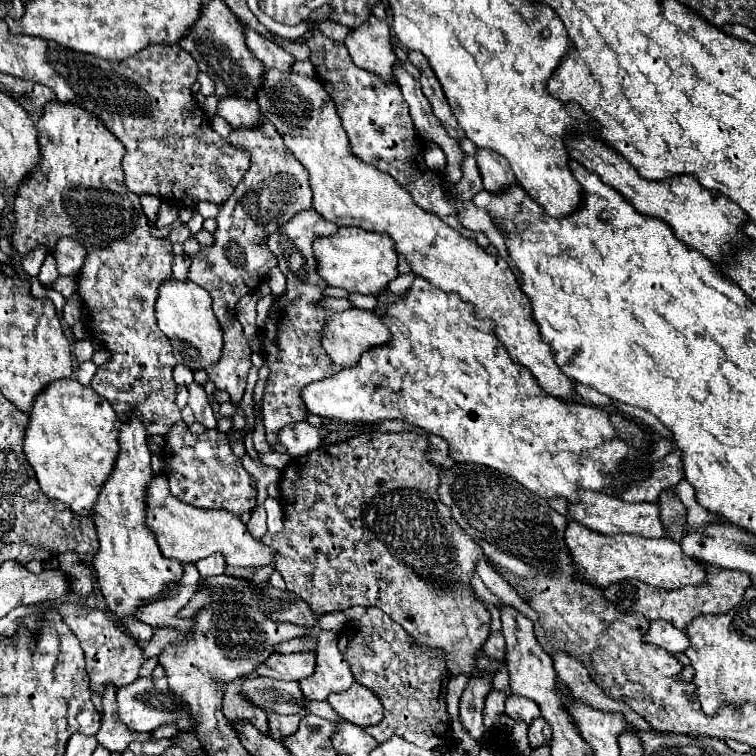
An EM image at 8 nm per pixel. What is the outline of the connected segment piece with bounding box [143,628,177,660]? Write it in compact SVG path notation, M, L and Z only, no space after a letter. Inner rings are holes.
M155 628L153 638L143 648L143 658L147 660L147 658L153 658L153 656L159 656L161 648L165 644L169 644L169 640L177 640L177 630L175 628Z

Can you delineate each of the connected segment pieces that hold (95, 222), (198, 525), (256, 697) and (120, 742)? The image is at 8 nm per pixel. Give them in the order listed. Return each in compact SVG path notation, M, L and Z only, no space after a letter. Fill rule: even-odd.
M55 100L45 106L43 116L37 122L37 130L41 162L37 162L37 166L25 176L17 190L17 222L11 244L21 256L39 246L53 252L57 244L55 240L63 236L75 238L85 248L87 256L77 274L77 294L81 296L85 314L89 318L89 322L85 322L85 330L93 342L99 342L107 352L111 352L107 364L95 372L91 388L111 402L119 420L129 420L129 416L135 416L145 424L149 436L165 436L171 426L181 422L181 410L175 404L177 384L171 376L177 362L171 354L169 338L157 326L155 302L159 286L171 278L173 244L167 238L151 236L151 228L147 216L141 210L139 196L129 192L123 182L123 146L93 114L77 108L75 104L61 104Z
M155 476L147 488L147 524L157 534L163 556L181 560L183 564L197 562L209 554L223 554L229 566L273 566L275 550L265 546L261 540L255 540L239 516L219 510L203 512L201 508L193 508L191 504L177 500L171 496L169 484L163 476Z
M247 676L241 684L241 696L253 706L265 710L267 714L299 714L301 718L307 716L305 704L309 700L303 696L299 682L281 682L265 676Z
M105 692L103 696L103 710L105 710L105 716L101 720L101 728L99 732L95 734L97 742L101 746L111 750L111 752L117 752L123 754L129 744L133 740L139 740L139 742L147 742L151 740L151 734L143 734L143 732L133 732L129 730L117 716L117 700L115 700L115 692Z

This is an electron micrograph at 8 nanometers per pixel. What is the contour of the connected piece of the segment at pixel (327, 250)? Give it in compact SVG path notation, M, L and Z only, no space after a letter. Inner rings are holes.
M345 226L345 228L339 228L337 234L333 236L319 238L313 244L313 250L319 262L321 278L325 278L329 286L345 288L351 294L379 296L381 292L387 290L389 282L399 276L395 244L385 234Z

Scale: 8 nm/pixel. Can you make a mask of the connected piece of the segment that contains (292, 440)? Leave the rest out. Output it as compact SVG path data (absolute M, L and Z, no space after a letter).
M295 422L287 424L277 432L277 440L287 448L287 454L291 458L297 458L301 454L313 452L313 448L321 446L321 434L329 432L325 426L315 428L307 422Z

